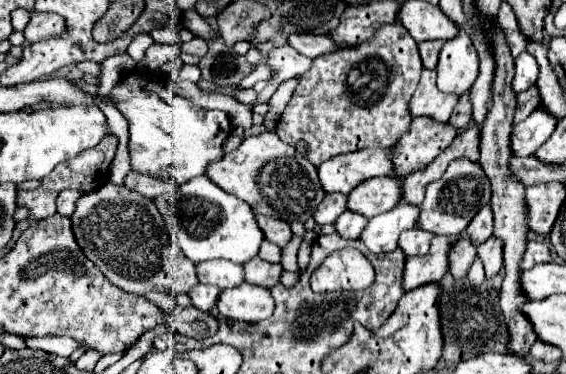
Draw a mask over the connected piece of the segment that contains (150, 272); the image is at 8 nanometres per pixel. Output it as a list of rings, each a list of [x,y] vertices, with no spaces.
[[[112,182],[102,188],[84,194],[76,202],[76,212],[72,214],[72,230],[82,252],[102,270],[108,280],[130,292],[134,296],[144,296],[148,292],[162,294],[188,294],[190,288],[198,284],[196,264],[182,252],[176,256],[166,256],[168,230],[158,212],[156,204],[126,186],[116,186]]]

